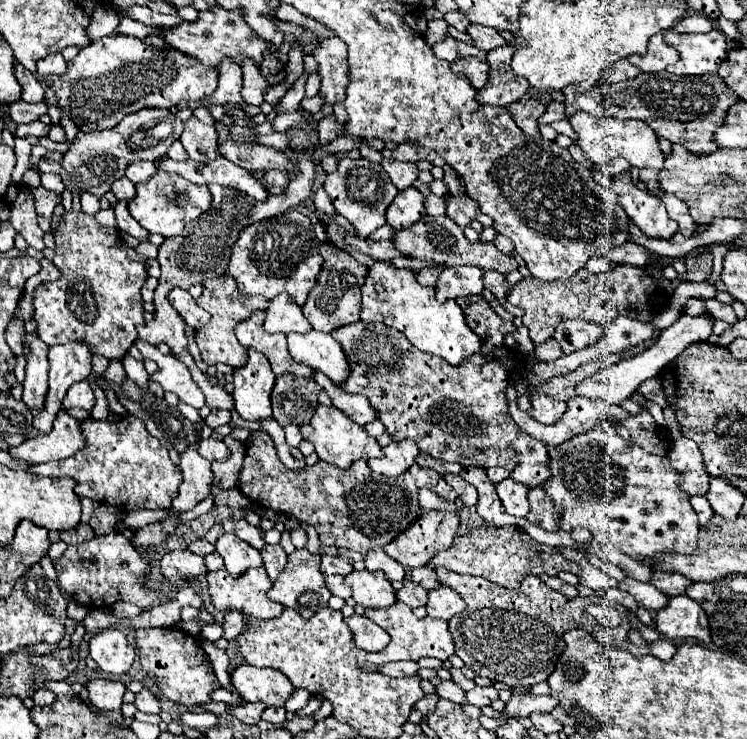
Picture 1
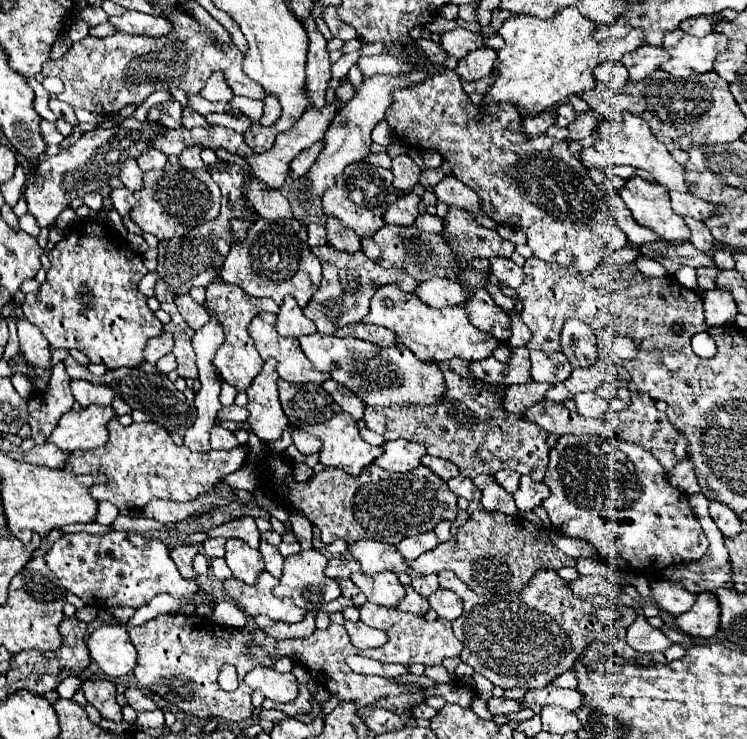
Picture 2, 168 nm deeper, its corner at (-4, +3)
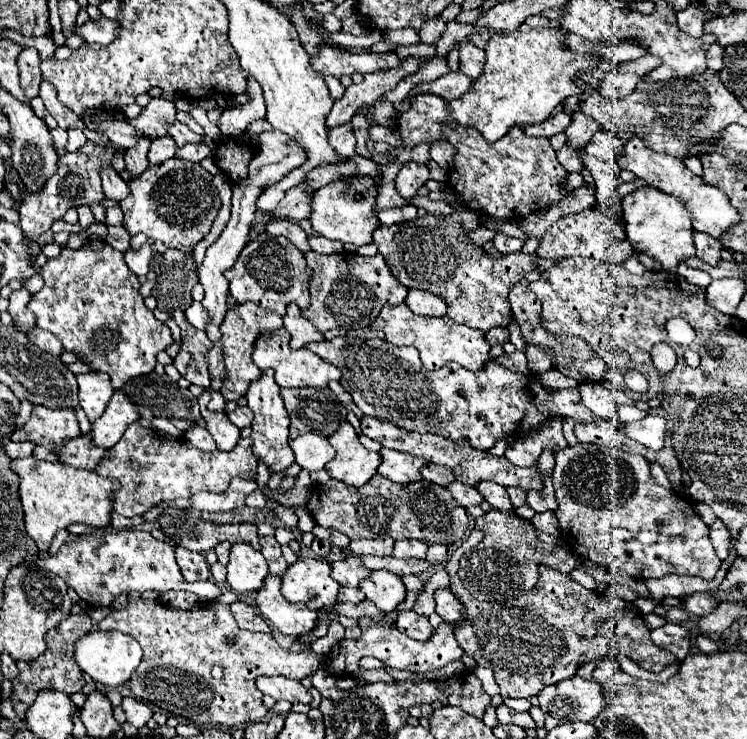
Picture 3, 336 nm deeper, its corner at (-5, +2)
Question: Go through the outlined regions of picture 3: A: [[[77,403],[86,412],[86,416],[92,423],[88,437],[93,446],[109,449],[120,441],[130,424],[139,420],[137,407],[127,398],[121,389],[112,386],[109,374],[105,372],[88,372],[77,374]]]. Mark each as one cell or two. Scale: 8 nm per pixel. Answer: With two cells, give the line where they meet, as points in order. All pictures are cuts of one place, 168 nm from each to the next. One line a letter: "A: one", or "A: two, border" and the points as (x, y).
A: two, border (115, 389), (101, 414), (91, 422)

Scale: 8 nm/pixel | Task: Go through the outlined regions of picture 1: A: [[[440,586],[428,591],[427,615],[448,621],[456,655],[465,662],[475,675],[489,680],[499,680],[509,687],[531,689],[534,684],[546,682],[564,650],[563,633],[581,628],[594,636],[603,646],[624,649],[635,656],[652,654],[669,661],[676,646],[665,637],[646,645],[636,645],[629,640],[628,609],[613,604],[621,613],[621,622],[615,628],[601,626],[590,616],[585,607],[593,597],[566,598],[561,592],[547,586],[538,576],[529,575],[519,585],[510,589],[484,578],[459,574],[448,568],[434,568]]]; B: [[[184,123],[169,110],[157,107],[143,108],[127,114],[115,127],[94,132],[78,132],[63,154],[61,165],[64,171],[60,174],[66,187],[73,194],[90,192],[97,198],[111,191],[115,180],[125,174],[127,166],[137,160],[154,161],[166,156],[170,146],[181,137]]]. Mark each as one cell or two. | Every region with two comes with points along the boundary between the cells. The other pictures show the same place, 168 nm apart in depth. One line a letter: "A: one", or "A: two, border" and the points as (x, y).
A: two, border (440, 585), (450, 587), (465, 604), (465, 607), (448, 621)
B: one

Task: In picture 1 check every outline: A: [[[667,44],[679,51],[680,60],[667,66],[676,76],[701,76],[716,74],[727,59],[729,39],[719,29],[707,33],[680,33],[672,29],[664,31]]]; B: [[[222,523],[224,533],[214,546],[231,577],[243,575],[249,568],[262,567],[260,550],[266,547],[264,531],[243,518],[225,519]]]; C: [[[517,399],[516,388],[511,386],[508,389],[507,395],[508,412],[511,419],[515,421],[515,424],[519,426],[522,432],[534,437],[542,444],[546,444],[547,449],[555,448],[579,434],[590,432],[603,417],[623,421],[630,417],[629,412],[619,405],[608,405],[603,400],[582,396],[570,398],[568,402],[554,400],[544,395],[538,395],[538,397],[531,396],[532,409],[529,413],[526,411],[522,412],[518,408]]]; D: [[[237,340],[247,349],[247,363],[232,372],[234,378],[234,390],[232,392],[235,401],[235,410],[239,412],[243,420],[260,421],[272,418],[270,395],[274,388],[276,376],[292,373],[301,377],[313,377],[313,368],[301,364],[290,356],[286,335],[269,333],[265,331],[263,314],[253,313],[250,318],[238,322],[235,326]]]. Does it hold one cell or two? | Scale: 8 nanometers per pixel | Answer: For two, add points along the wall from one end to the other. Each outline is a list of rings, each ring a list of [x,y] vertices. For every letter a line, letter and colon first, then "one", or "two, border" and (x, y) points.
A: one
B: two, border (224, 533), (231, 531), (240, 539), (259, 550)
C: two, border (566, 402), (566, 410), (553, 423), (541, 423), (532, 417), (529, 412)
D: two, border (247, 349), (252, 347), (260, 351), (276, 375)

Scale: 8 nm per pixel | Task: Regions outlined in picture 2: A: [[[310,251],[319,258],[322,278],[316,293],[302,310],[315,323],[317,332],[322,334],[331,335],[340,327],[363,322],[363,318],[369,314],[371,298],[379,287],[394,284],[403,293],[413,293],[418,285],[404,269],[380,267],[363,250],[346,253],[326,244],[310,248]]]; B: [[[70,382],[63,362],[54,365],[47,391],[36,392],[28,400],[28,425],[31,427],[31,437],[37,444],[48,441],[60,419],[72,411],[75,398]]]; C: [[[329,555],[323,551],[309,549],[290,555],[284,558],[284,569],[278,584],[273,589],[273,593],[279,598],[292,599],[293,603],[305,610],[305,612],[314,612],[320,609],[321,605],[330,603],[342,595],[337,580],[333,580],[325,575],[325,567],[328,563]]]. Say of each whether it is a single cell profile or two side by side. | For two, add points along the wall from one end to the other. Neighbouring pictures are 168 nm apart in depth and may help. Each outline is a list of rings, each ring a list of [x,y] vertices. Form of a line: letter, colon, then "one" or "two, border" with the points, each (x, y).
A: one
B: one
C: one

